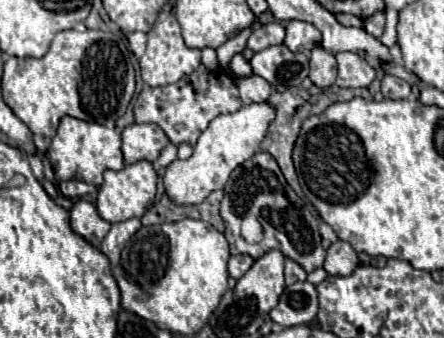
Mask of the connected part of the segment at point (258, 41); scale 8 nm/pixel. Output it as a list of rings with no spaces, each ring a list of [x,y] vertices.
[[[280,23],[262,25],[260,29],[252,31],[252,35],[248,39],[248,47],[252,51],[262,51],[270,45],[280,45],[280,43],[284,43],[284,33],[286,33],[286,29]]]

